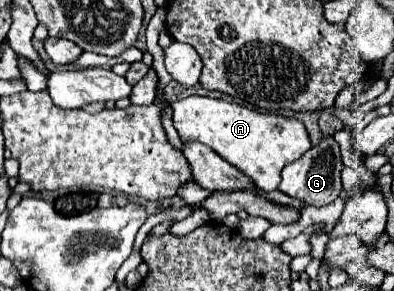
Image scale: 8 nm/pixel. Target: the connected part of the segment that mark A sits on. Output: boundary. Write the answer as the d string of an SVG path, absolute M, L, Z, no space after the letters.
M187 97L171 103L171 107L173 125L183 141L201 139L201 143L209 145L263 191L275 191L283 167L297 161L311 149L305 125L293 117L259 113L237 103L211 97Z

